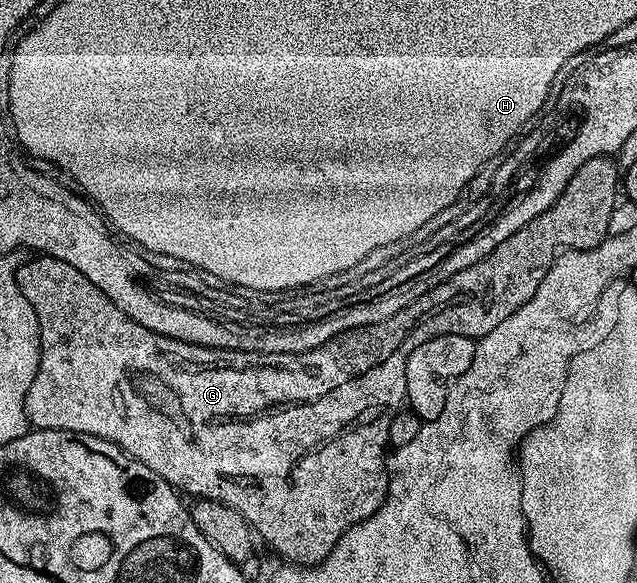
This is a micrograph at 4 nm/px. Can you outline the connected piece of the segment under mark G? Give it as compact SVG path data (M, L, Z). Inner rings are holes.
M610 156L588 158L588 162L584 162L584 166L580 166L576 170L576 174L572 174L572 178L568 182L568 186L564 186L560 198L556 198L556 202L552 202L552 206L548 210L544 210L544 214L532 218L532 222L528 222L520 230L516 230L516 234L504 238L504 242L500 242L500 246L496 246L496 250L492 250L487 256L480 258L480 262L452 274L452 278L448 278L440 286L428 290L423 296L413 300L404 310L392 314L387 320L382 320L379 324L366 324L363 328L349 328L347 332L339 332L334 339L319 343L317 348L310 348L307 352L276 352L273 350L254 352L255 350L245 348L209 348L208 346L158 334L150 330L148 326L142 326L140 322L130 318L116 302L110 300L108 294L97 288L84 274L80 274L80 270L76 270L76 266L68 266L68 262L60 262L60 258L39 255L34 258L38 260L32 261L31 264L30 261L23 263L16 273L18 285L24 294L24 298L28 298L32 310L36 310L36 318L42 334L42 358L36 378L26 395L26 416L29 417L34 428L72 430L80 434L99 436L112 441L113 444L118 444L129 456L134 456L140 462L144 462L144 466L148 466L148 470L156 470L156 474L160 474L160 478L167 480L179 493L185 494L187 497L190 495L190 498L218 500L222 504L227 504L229 508L236 509L250 523L251 529L261 539L263 536L280 555L286 556L282 558L287 561L298 566L321 564L324 558L328 558L328 554L334 549L336 542L340 542L340 538L349 528L364 522L372 514L376 514L376 510L380 510L380 506L386 500L386 491L388 490L386 462L388 445L390 444L389 423L392 422L392 418L395 418L398 412L403 410L407 403L405 364L408 362L409 355L421 343L428 342L429 339L436 338L437 335L458 334L473 338L483 336L488 334L488 330L500 326L500 322L504 322L504 318L516 314L516 310L520 310L520 306L524 306L524 302L528 302L532 298L532 294L536 294L540 282L544 282L544 274L548 274L548 270L559 252L588 250L600 246L606 241L607 236L609 236L608 222L612 218L613 208L620 203L618 192L620 196L619 165ZM444 300L446 300L444 310L430 316L424 324L420 324L416 330L412 330L412 334L408 334L408 328L414 324L414 320L420 314L424 314L426 310L430 310L432 306L436 306Z

